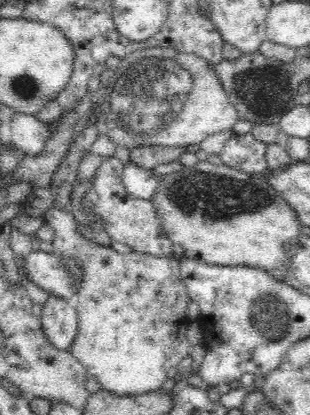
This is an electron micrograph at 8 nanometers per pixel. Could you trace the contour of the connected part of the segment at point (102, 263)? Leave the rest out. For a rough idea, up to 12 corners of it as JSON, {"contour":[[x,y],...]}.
{"contour":[[43,217],[82,269],[70,354],[102,391],[159,389],[193,348],[178,259]]}

